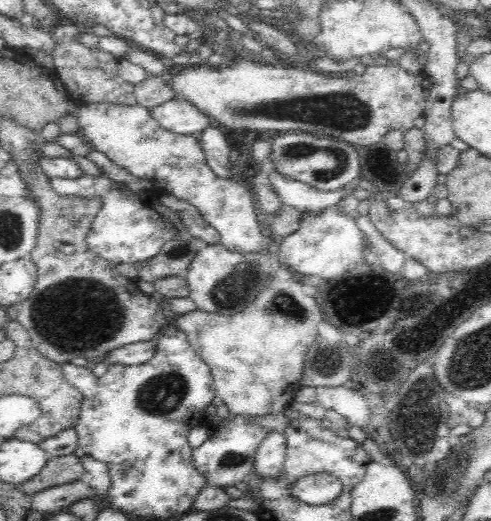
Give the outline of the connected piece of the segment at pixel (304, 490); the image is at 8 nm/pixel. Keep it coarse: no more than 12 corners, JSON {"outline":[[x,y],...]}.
{"outline":[[315,475],[291,492],[305,504],[326,504],[342,490],[338,478]]}

